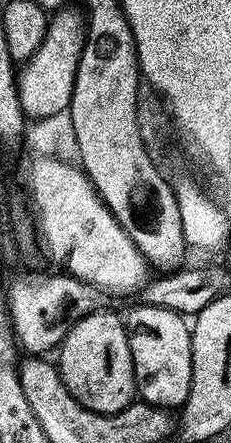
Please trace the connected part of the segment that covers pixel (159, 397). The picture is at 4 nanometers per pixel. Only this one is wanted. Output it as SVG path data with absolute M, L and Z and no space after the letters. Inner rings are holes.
M145 302L139 304L139 308L124 316L137 395L147 404L171 410L181 409L192 382L191 325L177 312Z

